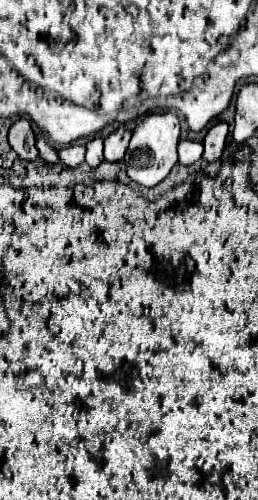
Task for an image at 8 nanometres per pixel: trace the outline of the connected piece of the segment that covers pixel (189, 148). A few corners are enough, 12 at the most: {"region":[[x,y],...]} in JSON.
{"region":[[180,141],[178,157],[182,165],[196,163],[204,153],[198,141]]}

